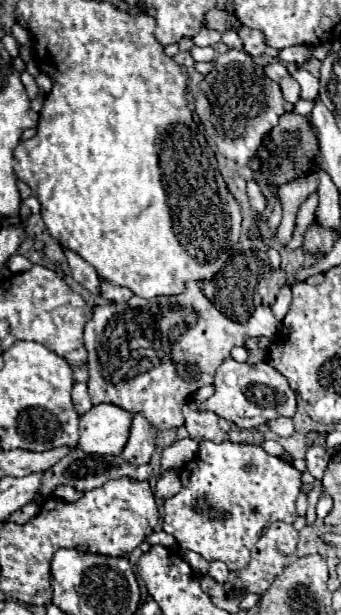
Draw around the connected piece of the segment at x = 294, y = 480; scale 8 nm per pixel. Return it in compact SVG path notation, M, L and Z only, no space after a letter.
M200 442L198 454L192 460L192 466L180 470L182 488L176 496L164 500L164 520L162 530L172 534L184 550L194 550L202 554L208 562L222 560L228 564L230 570L240 570L250 562L250 550L262 536L264 528L274 522L282 520L292 524L296 514L296 498L300 494L300 472L278 456L266 454L260 446L252 444L234 444L234 442Z

